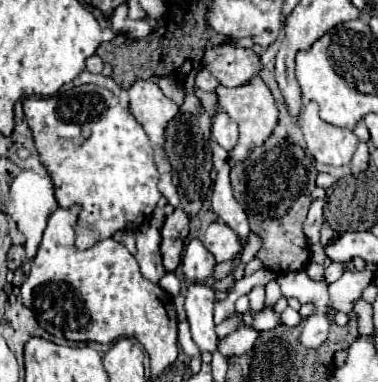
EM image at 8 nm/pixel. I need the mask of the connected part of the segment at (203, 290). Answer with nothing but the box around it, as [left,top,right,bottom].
[186,282,216,352]

